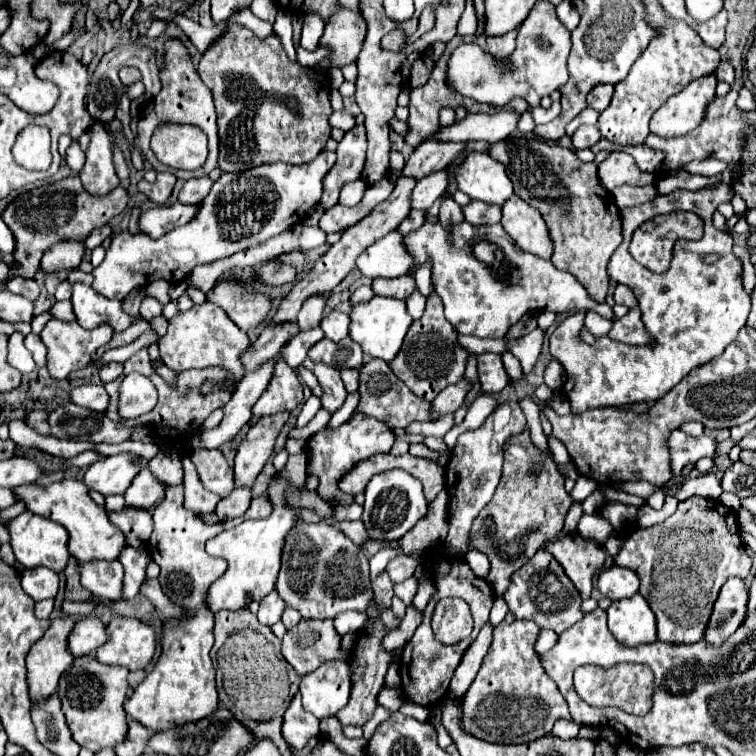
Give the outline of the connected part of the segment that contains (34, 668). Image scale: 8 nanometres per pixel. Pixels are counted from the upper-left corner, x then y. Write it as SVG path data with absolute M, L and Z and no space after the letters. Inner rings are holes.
M69 615L51 619L45 635L31 647L27 655L27 683L33 699L45 699L55 693L59 677L71 667L75 657L69 651L67 637L75 623Z

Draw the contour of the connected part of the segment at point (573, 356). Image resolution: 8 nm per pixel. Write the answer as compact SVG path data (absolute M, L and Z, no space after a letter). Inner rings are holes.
M719 185L717 189L699 189L693 193L673 191L637 207L645 211L649 209L649 219L659 213L693 211L705 223L705 233L699 241L681 239L681 243L673 247L673 259L665 273L653 273L629 255L627 247L631 243L633 231L639 225L623 225L623 243L613 253L607 271L610 279L626 285L634 292L642 321L657 343L653 347L637 347L603 335L597 337L595 345L585 345L577 339L579 329L583 327L583 313L579 311L561 321L549 343L551 355L565 367L567 381L563 385L563 393L571 401L573 413L603 407L603 403L655 403L665 393L669 393L691 369L721 355L725 347L735 341L739 329L747 323L751 299L741 287L743 263L731 253L731 235L713 227L715 207L723 201L729 201L731 197L733 189L729 185ZM705 253L721 253L721 259L715 265L705 265L701 261Z

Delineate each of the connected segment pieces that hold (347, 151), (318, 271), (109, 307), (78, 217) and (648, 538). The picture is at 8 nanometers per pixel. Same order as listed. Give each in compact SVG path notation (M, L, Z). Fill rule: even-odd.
M355 125L351 131L345 133L345 137L337 145L337 161L329 175L323 179L323 195L321 205L325 209L333 207L339 199L339 191L345 183L351 183L359 179L363 165L365 165L365 153L367 153L367 137L365 127Z
M399 177L399 181L395 183L395 189L393 189L393 193L389 195L389 199L385 199L383 203L379 203L379 205L371 211L371 215L367 215L365 219L361 219L361 223L349 227L349 229L343 233L343 237L341 237L335 245L331 245L329 251L315 263L315 267L313 267L309 273L303 275L303 279L301 279L301 281L291 289L291 293L281 301L279 311L277 311L277 315L275 315L275 319L273 319L271 325L277 325L277 323L281 323L281 321L295 321L295 319L297 319L297 313L299 313L299 309L301 309L301 305L303 305L303 301L305 301L309 295L329 293L333 287L337 287L337 285L345 279L345 275L355 269L355 259L361 255L361 251L365 251L365 249L367 249L369 245L373 245L377 239L385 237L389 231L393 231L393 229L409 215L409 211L411 211L411 207L409 207L409 195L411 195L413 187L415 187L415 179L413 179L413 177Z
M83 283L73 285L71 303L73 303L77 323L85 329L97 327L101 323L111 323L115 331L123 331L131 323L135 323L135 317L123 311L121 301L109 301Z
M77 175L61 179L51 185L43 185L31 191L17 195L13 205L5 207L1 219L13 231L17 239L17 247L13 251L13 261L17 263L17 271L9 271L9 279L13 277L27 277L33 279L43 253L59 241L83 241L95 227L107 225L113 217L125 211L129 203L129 195L125 189L115 187L107 195L89 195ZM19 209L19 211L15 211Z
M689 497L657 527L635 529L617 555L617 565L633 569L641 579L639 593L657 617L659 641L681 645L703 639L713 603L729 577L745 579L751 559L743 547L737 515L715 499Z

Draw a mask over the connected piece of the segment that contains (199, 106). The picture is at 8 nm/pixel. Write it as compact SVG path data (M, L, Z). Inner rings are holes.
M169 39L165 43L165 69L161 69L161 83L163 83L161 93L155 95L153 99L149 99L145 103L145 107L141 109L141 115L139 115L139 121L137 123L138 147L143 151L145 159L153 165L155 171L173 171L173 175L179 177L179 179L205 177L205 175L209 175L217 167L217 153L219 153L219 137L217 137L217 123L215 123L217 115L215 115L215 105L213 105L211 91L205 87L205 83L197 75L195 65L193 65L191 57L187 55L187 49L185 49L185 45L181 41ZM163 123L189 123L189 125L197 125L207 135L207 139L209 139L209 155L207 155L207 161L205 161L205 165L201 169L197 169L197 171L171 169L171 167L165 167L153 155L153 151L149 147L151 135L153 135L155 127L157 125L163 125Z

